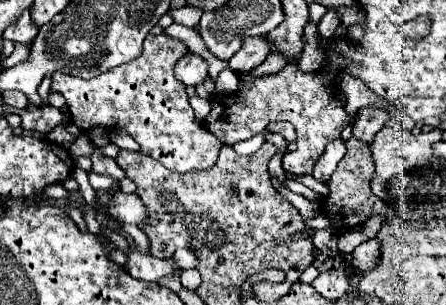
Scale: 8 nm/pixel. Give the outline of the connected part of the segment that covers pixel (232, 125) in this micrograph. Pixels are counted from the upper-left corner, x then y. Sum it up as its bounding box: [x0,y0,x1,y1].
[205,55,349,175]

